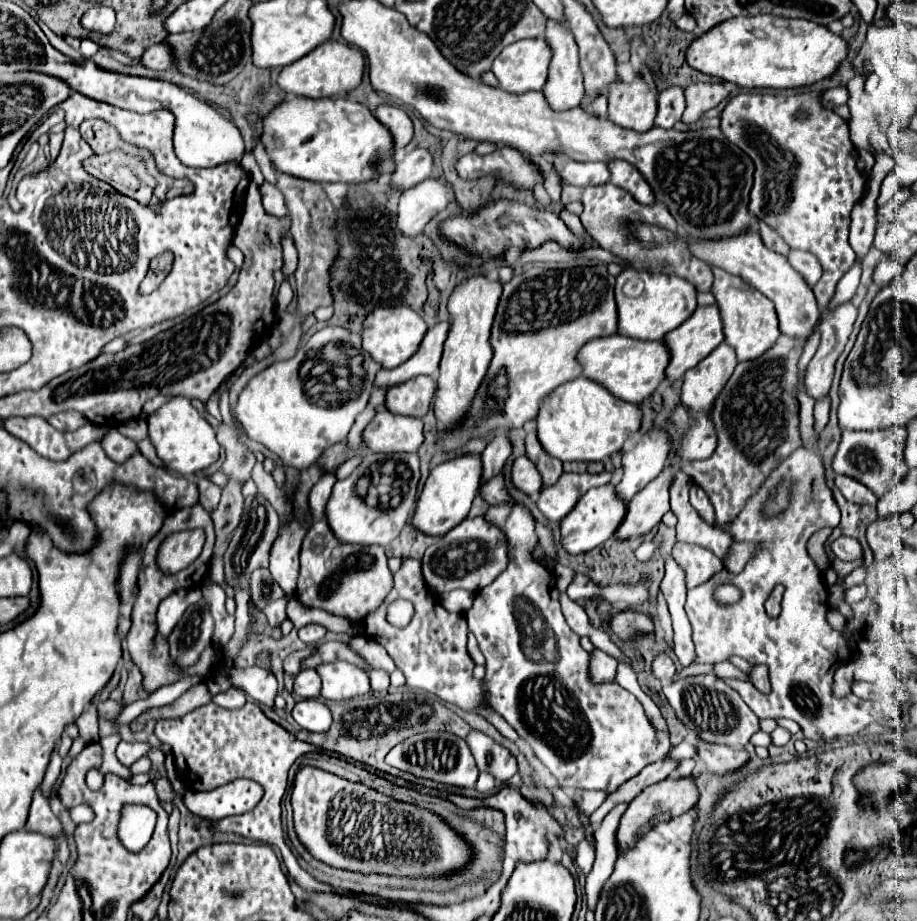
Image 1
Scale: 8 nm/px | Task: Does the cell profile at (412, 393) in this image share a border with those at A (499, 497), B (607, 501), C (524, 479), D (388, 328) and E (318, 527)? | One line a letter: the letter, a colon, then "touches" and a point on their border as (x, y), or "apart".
A: apart
B: apart
C: apart
D: apart
E: apart

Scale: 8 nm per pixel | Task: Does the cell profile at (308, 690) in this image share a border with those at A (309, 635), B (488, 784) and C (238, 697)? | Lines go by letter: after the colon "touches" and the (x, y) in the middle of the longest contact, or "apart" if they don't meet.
A: apart
B: apart
C: apart

